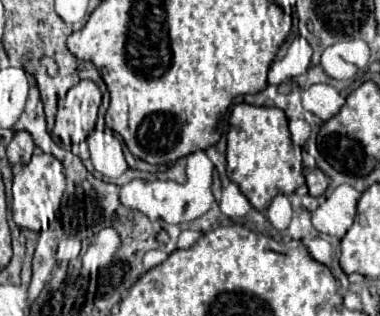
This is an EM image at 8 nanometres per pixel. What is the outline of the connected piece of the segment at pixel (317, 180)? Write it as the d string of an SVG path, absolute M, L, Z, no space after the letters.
M305 169L305 179L307 179L307 187L309 187L309 195L313 197L319 197L325 193L327 185L329 185L329 179L327 175L321 171L321 169Z

